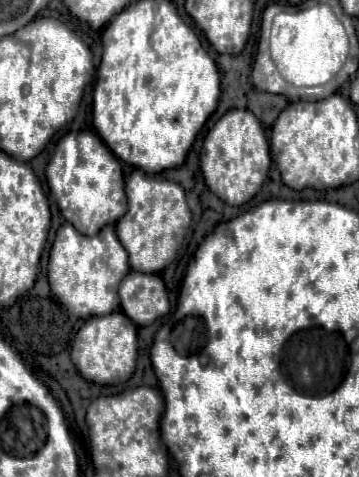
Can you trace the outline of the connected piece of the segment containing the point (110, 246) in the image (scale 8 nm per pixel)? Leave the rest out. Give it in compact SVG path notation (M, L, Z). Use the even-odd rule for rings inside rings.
M71 223L59 227L51 253L49 253L49 285L57 299L67 307L69 313L77 317L109 315L117 303L117 289L121 279L129 273L127 251L119 243L115 227L103 227L95 237L81 235ZM117 281L117 285L115 285Z

